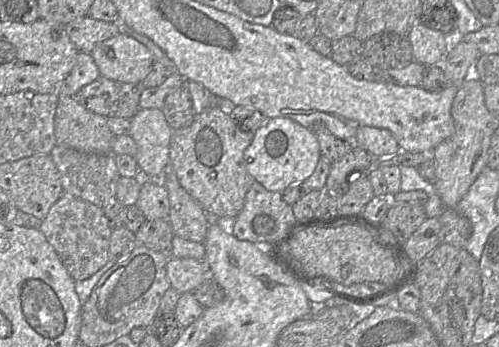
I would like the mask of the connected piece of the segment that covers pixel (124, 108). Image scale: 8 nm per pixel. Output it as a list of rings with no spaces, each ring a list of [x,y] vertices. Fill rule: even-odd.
[[[100,76],[74,97],[102,97],[106,100],[109,116],[131,119],[140,109],[139,100],[144,89],[142,82],[123,83]]]

